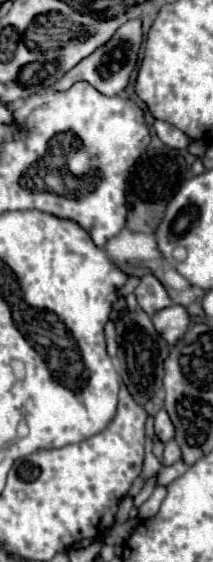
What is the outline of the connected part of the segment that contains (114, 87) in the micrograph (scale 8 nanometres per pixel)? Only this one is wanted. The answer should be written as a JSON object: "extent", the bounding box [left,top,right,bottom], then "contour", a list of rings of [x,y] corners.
{"extent":[53,19,143,95],"contour":[[[131,19],[123,23],[123,27],[119,27],[119,31],[115,31],[115,35],[103,47],[95,49],[87,59],[83,59],[71,71],[67,71],[67,75],[53,87],[63,91],[63,89],[69,89],[75,81],[89,81],[103,95],[119,95],[129,85],[131,71],[135,69],[137,59],[139,59],[141,43],[143,43],[143,21]]]}

